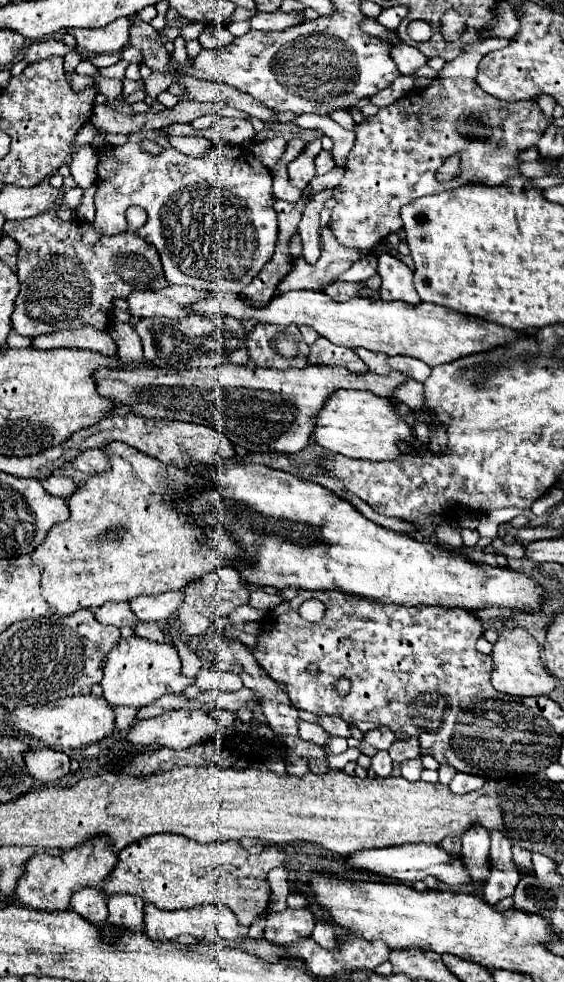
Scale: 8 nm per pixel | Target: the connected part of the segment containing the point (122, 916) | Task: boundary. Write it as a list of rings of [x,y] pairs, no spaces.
[[[114,894],[108,898],[108,922],[128,930],[144,930],[144,900],[130,894]]]

